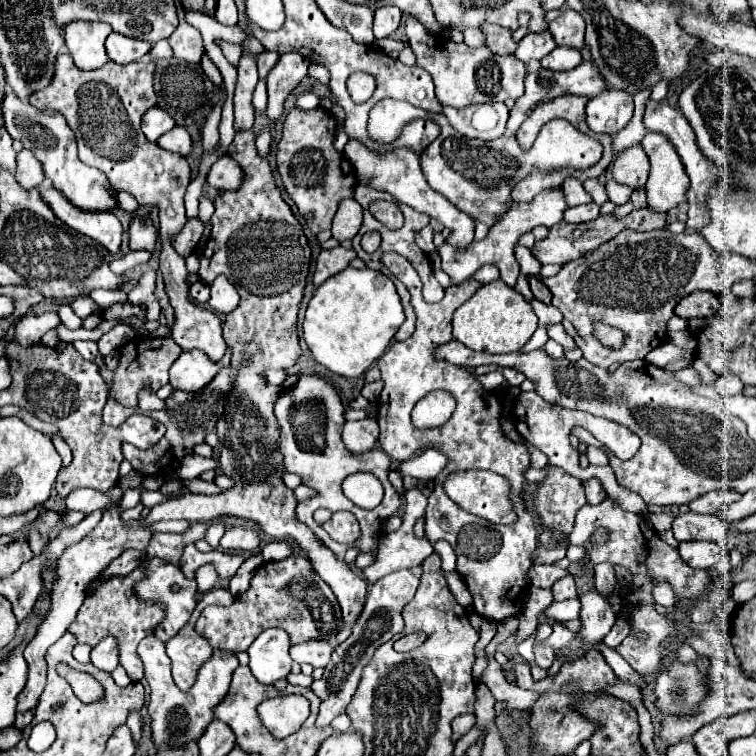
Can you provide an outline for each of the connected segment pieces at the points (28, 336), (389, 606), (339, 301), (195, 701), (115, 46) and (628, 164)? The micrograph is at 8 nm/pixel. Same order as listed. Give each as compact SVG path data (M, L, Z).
M46 311L42 315L34 315L34 313L28 313L24 315L22 319L18 319L18 323L14 325L14 333L12 333L12 339L14 343L22 345L22 347L30 347L30 345L36 345L40 341L40 337L48 331L48 329L54 329L58 327L62 321L58 317L56 311Z
M412 567L412 569L402 569L396 573L390 573L370 587L370 591L366 595L364 609L352 627L352 635L348 637L348 641L344 641L342 645L336 647L330 663L324 669L322 679L312 683L312 691L322 699L320 715L316 719L318 727L330 725L330 721L336 715L346 711L346 705L350 703L350 699L358 687L362 667L372 659L372 653L376 651L378 645L390 641L396 633L402 631L402 627L404 627L402 607L414 597L416 587L420 583L420 577L422 577L422 567Z
M346 267L314 291L302 329L304 341L320 365L342 377L360 377L384 355L402 321L404 309L400 297L386 275Z
M146 637L138 645L138 655L144 663L146 681L150 683L150 719L152 719L152 741L158 751L184 747L190 741L198 741L200 735L214 719L214 707L226 697L232 673L238 667L238 659L230 651L214 651L212 659L200 667L196 685L190 687L186 693L180 691L172 677L171 660L164 651L164 643L158 637Z
M110 33L106 39L106 51L108 57L120 65L128 65L132 61L138 61L140 57L144 57L148 51L152 49L150 43L140 41L140 39L130 39L130 37L122 37L118 33Z
M634 145L618 155L612 163L612 177L616 183L628 185L632 189L644 189L648 179L650 163L640 145Z

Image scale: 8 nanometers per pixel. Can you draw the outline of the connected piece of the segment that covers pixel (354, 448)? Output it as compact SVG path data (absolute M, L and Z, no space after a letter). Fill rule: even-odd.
M362 419L362 421L348 421L342 431L342 439L348 451L364 453L370 451L378 441L380 429L376 419Z

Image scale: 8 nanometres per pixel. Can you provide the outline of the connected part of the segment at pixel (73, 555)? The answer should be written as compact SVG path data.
M140 485L138 489L128 489L124 492L121 506L105 511L100 525L86 535L82 541L78 541L76 545L68 547L62 557L58 559L58 577L54 583L54 593L52 593L52 607L46 615L46 619L42 621L42 625L38 627L36 637L26 645L24 649L24 659L28 661L28 683L22 689L22 693L18 695L18 711L32 711L38 705L38 699L44 691L46 685L46 661L44 655L48 651L50 645L54 645L68 629L68 625L74 621L78 609L82 607L82 601L86 597L86 589L88 585L110 565L110 561L114 561L116 557L120 557L126 549L146 549L148 541L152 537L152 529L144 527L144 523L140 527L126 527L126 523L122 521L120 513L123 510L136 506L140 501L140 493L144 487Z

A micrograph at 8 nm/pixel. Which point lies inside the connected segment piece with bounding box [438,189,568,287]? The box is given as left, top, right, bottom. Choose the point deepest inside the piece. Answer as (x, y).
(498, 248)

